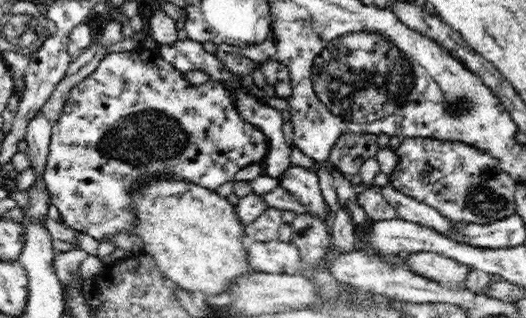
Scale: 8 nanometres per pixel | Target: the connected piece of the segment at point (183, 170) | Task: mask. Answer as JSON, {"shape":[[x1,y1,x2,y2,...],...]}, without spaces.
{"shape":[[136,47,131,51,122,51,120,48,105,50,103,59,99,61,99,67,93,71,85,81,79,83,71,95,67,96,67,105,63,109,63,114,58,122,52,122,51,139,49,144,49,153,47,163,43,172,43,182,47,186,49,198,52,205,57,206,60,213,62,224,78,233,89,233,91,237,97,240,105,237,113,237,117,230,128,230,128,233,136,233,134,219,131,214,131,203,129,191,137,185,137,181,147,179,149,174,169,174,173,179,182,179,187,182,198,183,199,186,205,186,209,190,217,190,227,182,233,182,235,174,243,167,257,162,262,162,269,153,269,138,265,132,259,130,259,127,251,125,240,115,238,103,235,102,236,91,232,87,226,87,226,83,209,80,203,85,193,86,183,78,182,71,176,66,171,65,156,55,156,51]]}

